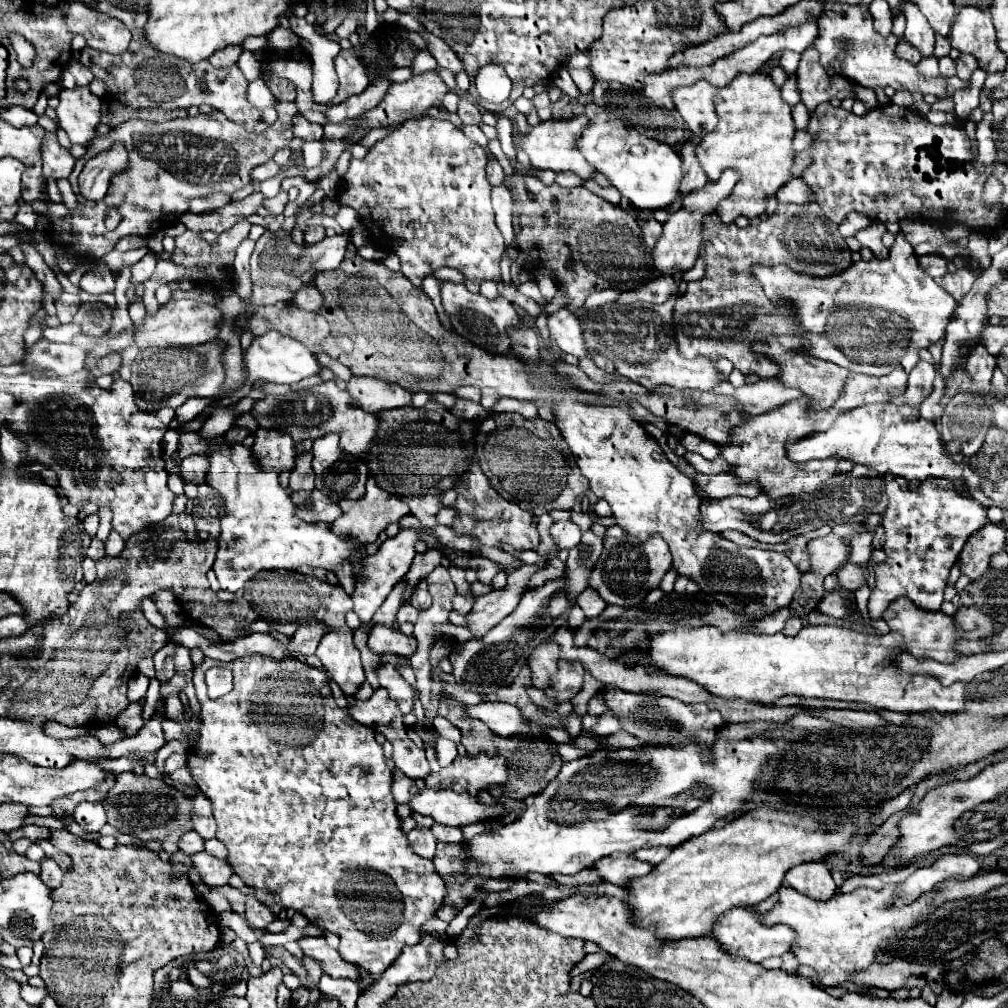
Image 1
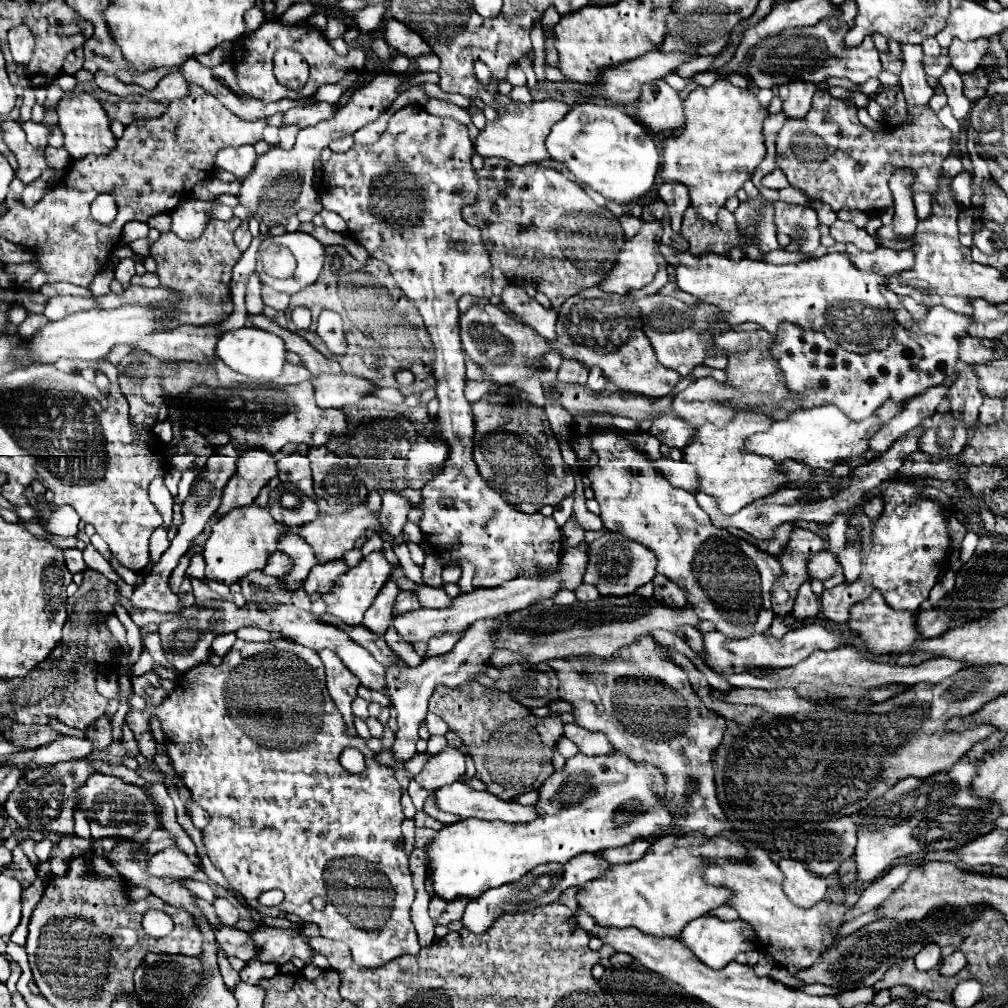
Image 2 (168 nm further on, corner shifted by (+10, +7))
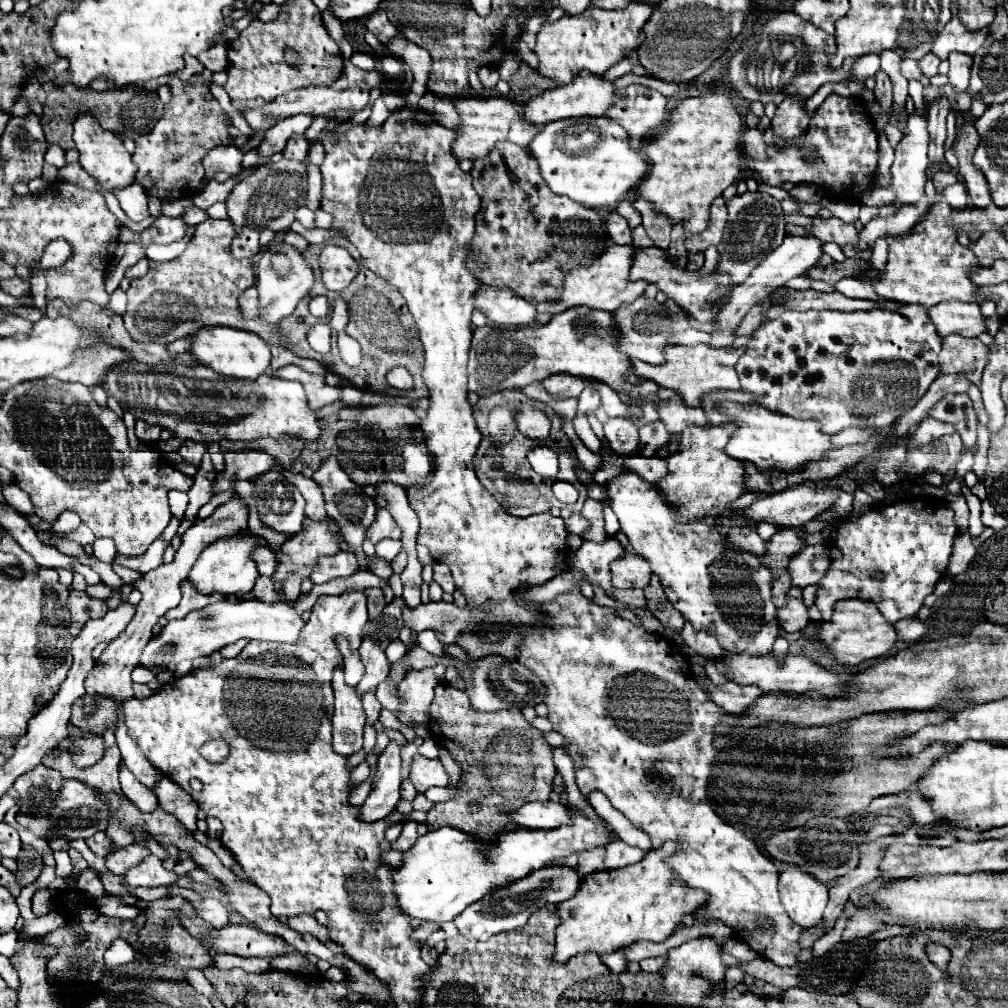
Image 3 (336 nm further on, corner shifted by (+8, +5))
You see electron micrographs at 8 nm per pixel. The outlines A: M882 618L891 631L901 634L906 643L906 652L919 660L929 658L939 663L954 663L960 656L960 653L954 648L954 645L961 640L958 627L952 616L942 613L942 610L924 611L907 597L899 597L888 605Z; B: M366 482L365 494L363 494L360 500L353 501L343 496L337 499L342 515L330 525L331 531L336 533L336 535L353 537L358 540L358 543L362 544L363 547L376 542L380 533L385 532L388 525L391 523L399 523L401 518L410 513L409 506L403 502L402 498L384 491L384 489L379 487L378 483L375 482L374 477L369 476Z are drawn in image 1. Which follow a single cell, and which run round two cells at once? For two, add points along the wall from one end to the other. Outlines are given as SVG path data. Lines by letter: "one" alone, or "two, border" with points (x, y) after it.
A: one
B: one

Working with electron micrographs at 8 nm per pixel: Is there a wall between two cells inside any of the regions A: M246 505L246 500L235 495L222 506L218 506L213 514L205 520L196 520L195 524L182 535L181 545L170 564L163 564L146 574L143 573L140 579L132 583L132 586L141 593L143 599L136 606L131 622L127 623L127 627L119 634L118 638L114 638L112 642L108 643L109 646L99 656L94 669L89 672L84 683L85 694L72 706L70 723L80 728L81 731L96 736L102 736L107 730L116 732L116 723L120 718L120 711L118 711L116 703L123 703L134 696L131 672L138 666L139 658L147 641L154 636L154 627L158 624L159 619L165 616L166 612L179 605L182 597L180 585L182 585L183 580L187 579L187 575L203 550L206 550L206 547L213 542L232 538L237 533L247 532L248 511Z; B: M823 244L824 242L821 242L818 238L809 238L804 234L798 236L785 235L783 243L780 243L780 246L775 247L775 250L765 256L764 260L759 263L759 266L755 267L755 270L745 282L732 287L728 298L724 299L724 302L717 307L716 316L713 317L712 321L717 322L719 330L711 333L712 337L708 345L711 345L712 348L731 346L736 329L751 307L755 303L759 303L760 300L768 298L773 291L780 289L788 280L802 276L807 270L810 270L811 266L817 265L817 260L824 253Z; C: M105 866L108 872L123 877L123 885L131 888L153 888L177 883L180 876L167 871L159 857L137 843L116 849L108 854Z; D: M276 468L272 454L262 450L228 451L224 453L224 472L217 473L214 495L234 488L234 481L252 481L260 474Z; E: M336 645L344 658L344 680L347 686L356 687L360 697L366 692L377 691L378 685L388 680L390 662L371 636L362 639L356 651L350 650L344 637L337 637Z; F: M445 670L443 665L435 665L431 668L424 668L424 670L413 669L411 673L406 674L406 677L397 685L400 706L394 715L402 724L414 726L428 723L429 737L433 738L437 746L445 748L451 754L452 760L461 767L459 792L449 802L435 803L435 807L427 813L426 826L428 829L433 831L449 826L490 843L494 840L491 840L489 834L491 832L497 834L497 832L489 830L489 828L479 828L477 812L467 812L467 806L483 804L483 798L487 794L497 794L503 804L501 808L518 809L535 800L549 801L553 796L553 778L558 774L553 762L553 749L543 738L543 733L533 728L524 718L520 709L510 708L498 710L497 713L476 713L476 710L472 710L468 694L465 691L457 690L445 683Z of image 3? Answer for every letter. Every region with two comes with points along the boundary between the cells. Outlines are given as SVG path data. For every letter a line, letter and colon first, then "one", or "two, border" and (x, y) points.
A: two, border (82, 699), (82, 712), (85, 715), (90, 715), (96, 709), (100, 696), (115, 703)
B: one
C: two, border (149, 852), (135, 864), (121, 875)
D: one
E: two, border (358, 650), (359, 659), (363, 666), (363, 675), (356, 687)
F: two, border (444, 683), (440, 682), (433, 689), (428, 722)

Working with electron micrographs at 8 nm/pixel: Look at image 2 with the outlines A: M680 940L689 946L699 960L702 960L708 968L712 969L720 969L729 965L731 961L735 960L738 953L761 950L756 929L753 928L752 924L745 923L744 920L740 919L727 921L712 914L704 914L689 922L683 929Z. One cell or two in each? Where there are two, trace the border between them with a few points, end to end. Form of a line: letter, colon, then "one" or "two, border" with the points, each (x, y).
A: one

